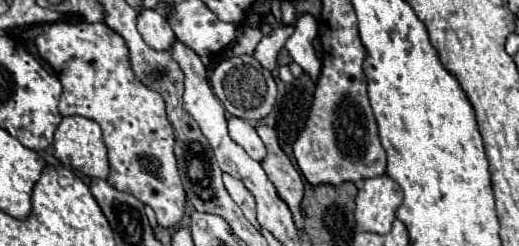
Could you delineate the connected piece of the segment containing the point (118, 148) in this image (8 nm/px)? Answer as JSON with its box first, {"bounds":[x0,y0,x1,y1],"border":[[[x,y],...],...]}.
{"bounds":[36,23,186,227],"border":[[[52,23],[42,35],[36,37],[36,49],[40,57],[54,69],[56,77],[62,83],[62,97],[60,97],[60,115],[82,115],[94,119],[104,133],[104,143],[108,147],[108,161],[110,161],[110,175],[108,183],[118,191],[126,191],[140,199],[144,205],[150,205],[156,213],[160,227],[174,227],[184,217],[186,209],[186,193],[180,181],[180,173],[176,167],[174,155],[174,131],[166,117],[164,99],[160,93],[150,91],[142,85],[128,63],[128,49],[124,39],[114,33],[106,23]]]}

